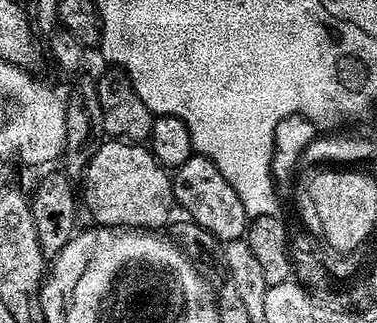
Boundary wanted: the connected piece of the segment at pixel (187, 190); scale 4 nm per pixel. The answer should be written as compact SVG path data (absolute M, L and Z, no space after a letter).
M192 153L191 158L174 171L173 185L178 209L183 209L190 221L201 224L201 228L218 238L220 243L237 241L246 235L249 219L245 204L241 204L237 192L233 192L233 184L221 176L221 168L217 168L213 160Z

